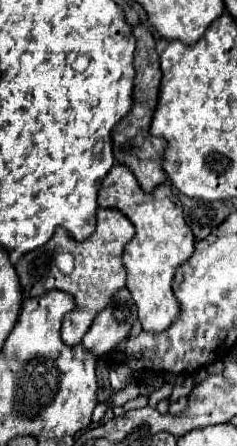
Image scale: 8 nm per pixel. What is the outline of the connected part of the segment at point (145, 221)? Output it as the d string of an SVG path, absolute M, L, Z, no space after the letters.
M112 166L106 174L100 194L100 208L120 210L136 228L134 238L126 244L122 262L126 268L126 288L138 306L138 320L146 332L162 332L178 314L178 302L170 290L170 282L176 266L186 262L194 252L194 236L184 222L182 204L172 192L168 182L156 186L152 192L144 192L136 176L126 166Z

